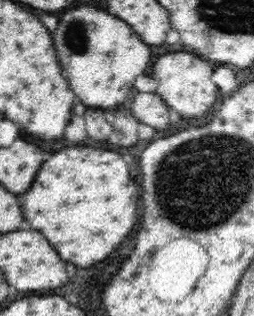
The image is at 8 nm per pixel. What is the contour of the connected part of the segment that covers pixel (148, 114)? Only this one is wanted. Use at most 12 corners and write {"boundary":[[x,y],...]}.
{"boundary":[[140,92],[130,104],[135,118],[154,128],[170,124],[166,101]]}

